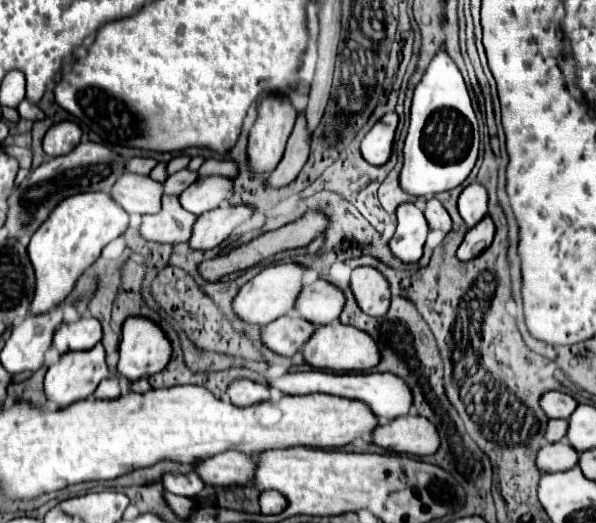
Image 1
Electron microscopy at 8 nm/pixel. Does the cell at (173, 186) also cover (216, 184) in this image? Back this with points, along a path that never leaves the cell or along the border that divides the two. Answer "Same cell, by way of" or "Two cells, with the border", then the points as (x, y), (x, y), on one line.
Two cells, with the border (179, 196), (182, 194), (182, 191), (185, 191), (188, 187), (190, 187), (190, 185), (192, 185), (192, 183), (197, 182), (197, 180), (199, 179)

